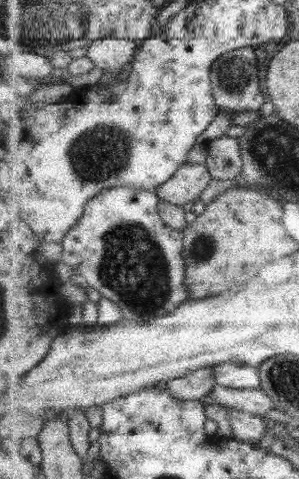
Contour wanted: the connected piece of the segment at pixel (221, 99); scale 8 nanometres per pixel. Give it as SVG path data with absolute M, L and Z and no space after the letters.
M251 47L234 49L219 57L213 64L211 77L215 95L215 102L221 110L233 112L251 112L261 109L265 99L259 85L259 61Z

